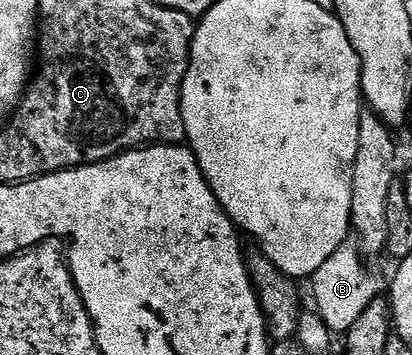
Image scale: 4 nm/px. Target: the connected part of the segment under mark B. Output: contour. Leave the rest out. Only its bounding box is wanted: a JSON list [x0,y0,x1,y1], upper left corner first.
[311,242,382,334]

